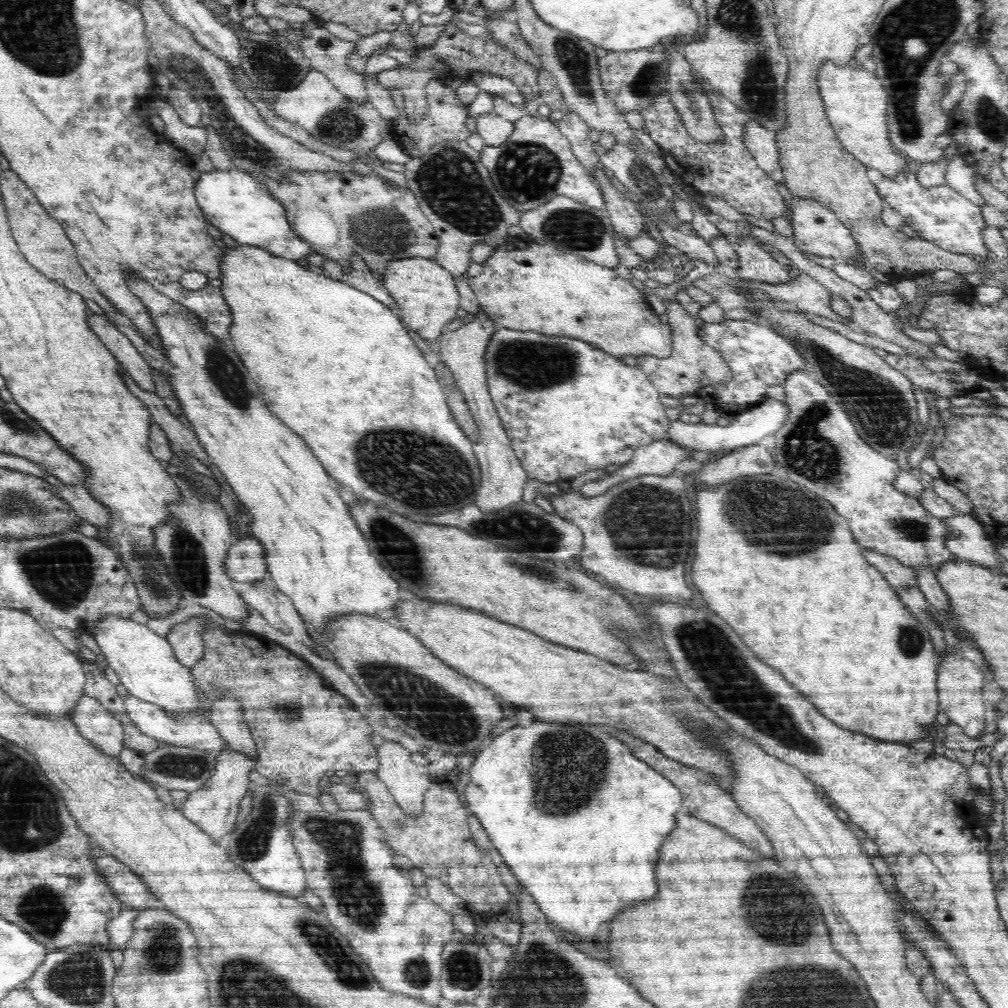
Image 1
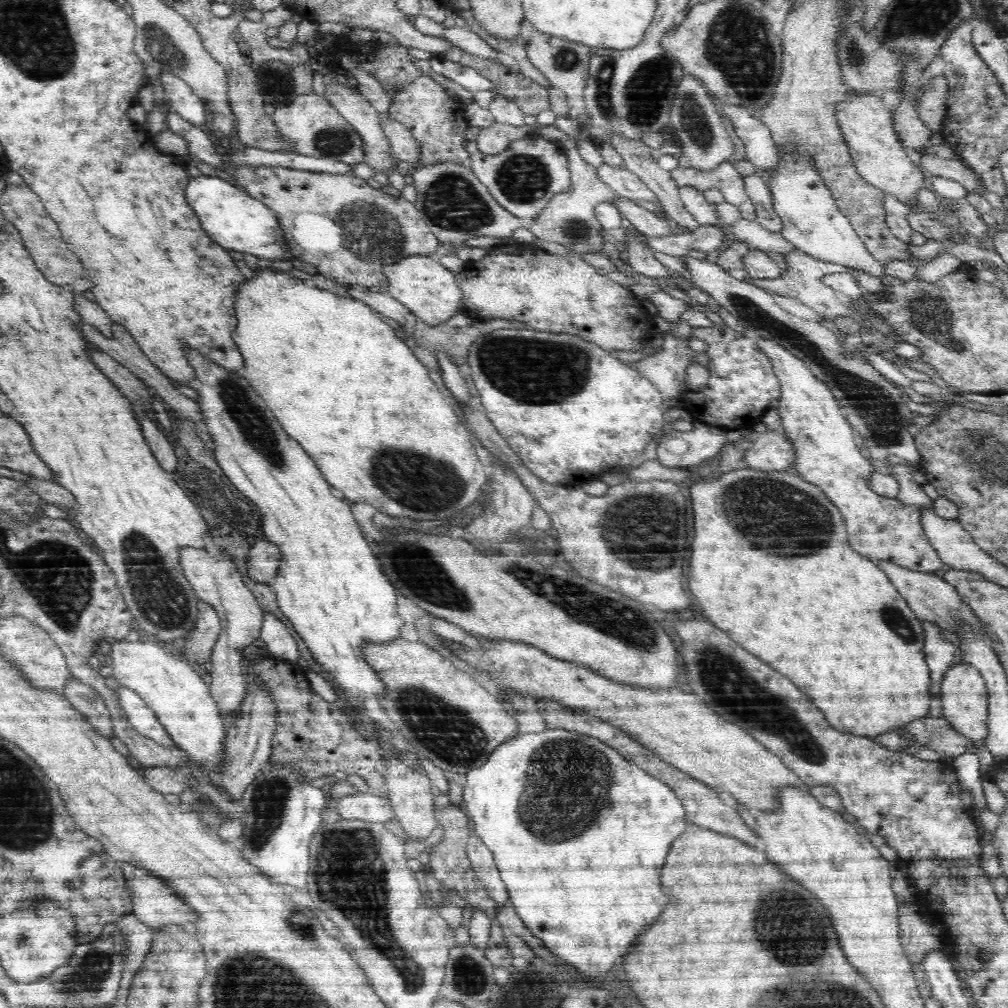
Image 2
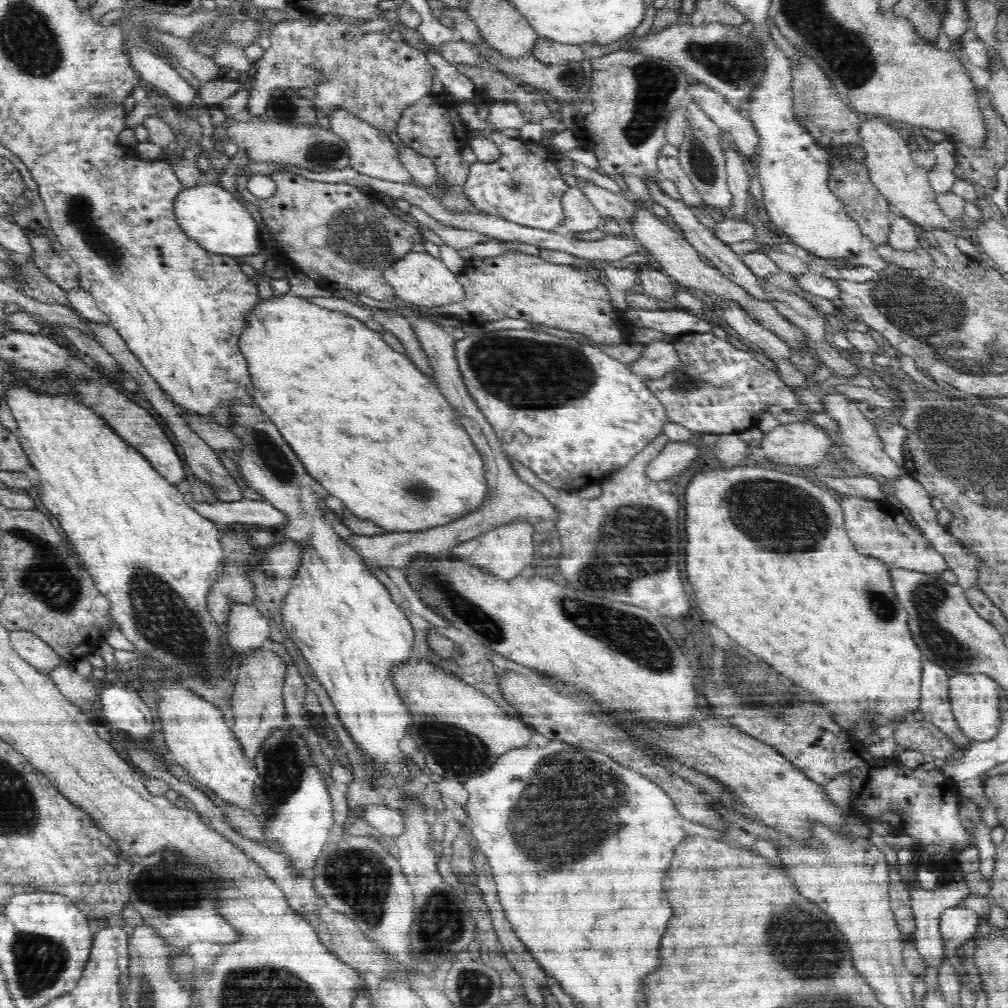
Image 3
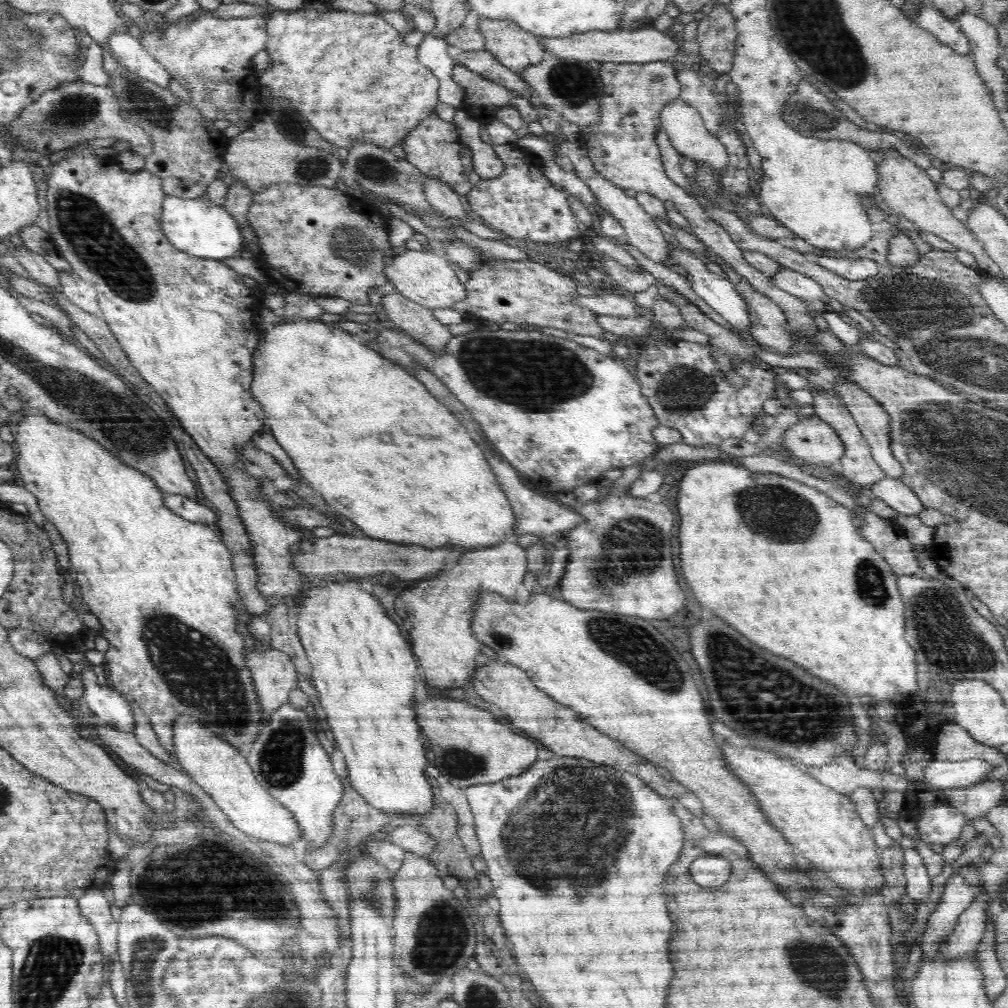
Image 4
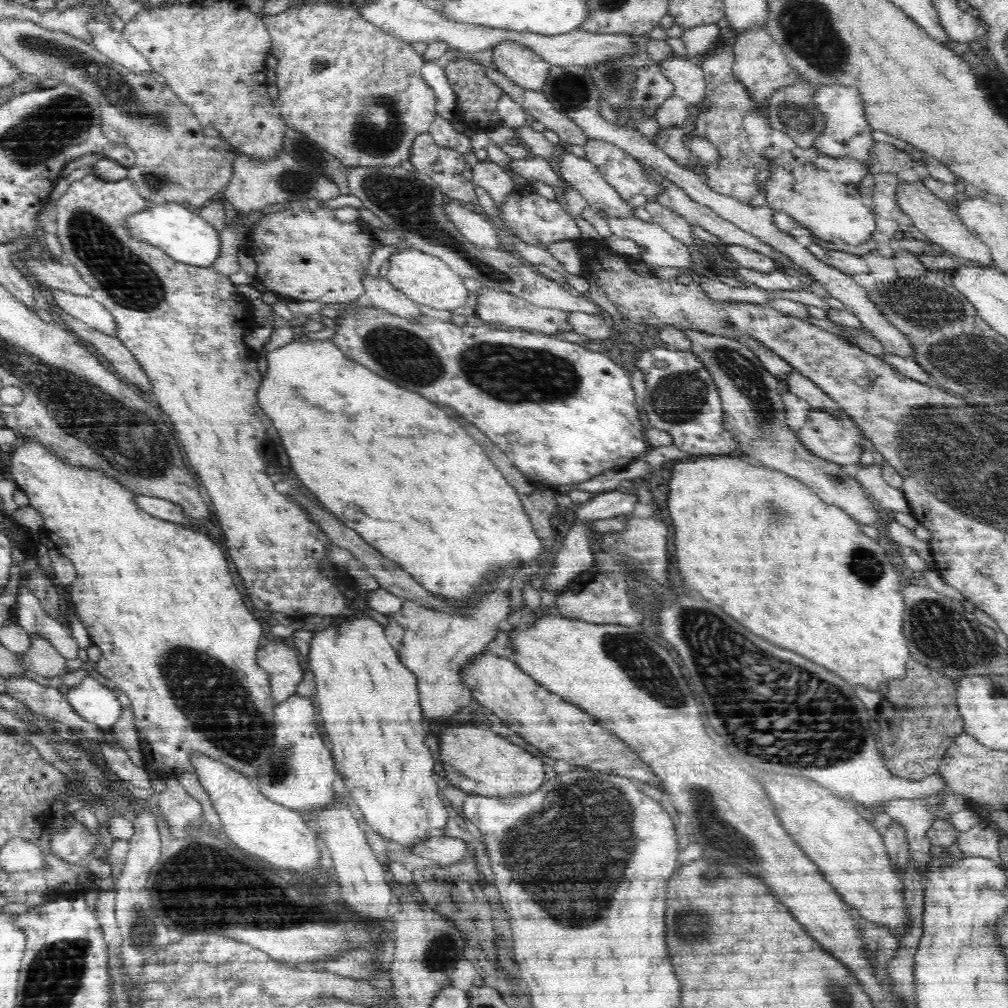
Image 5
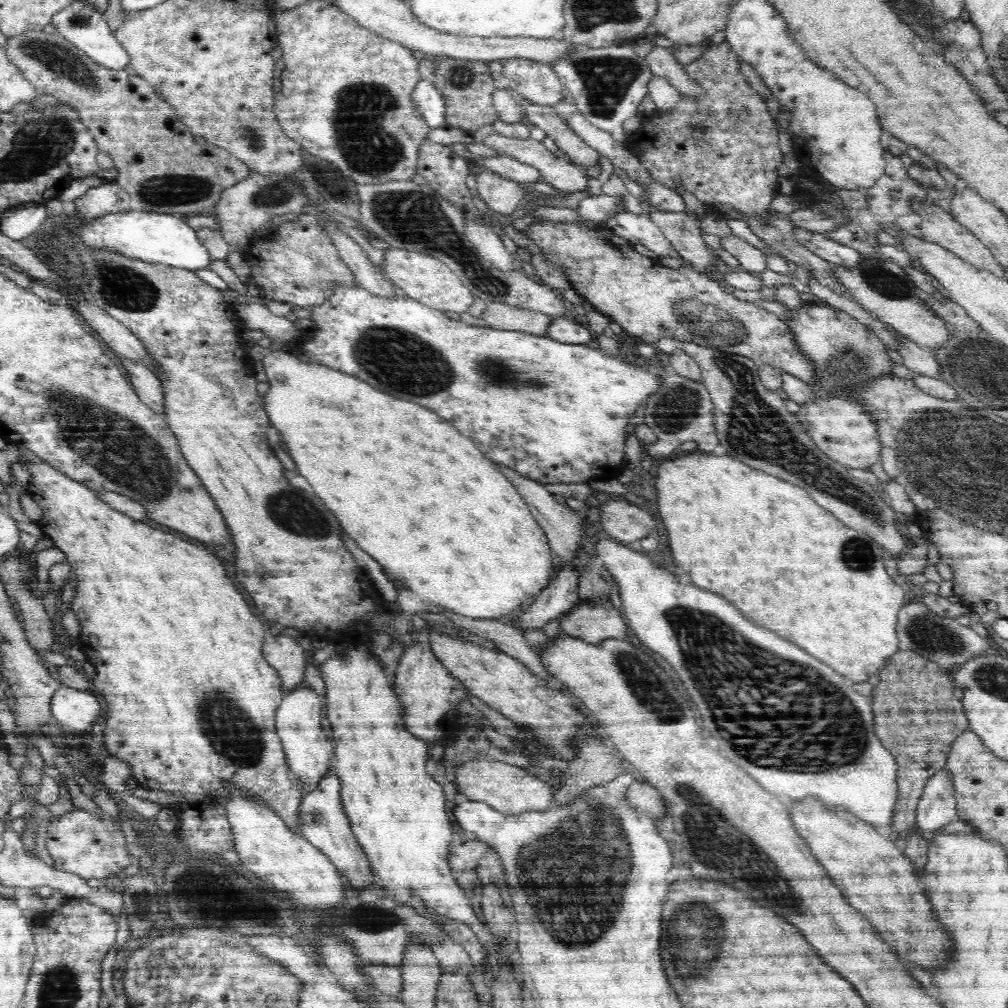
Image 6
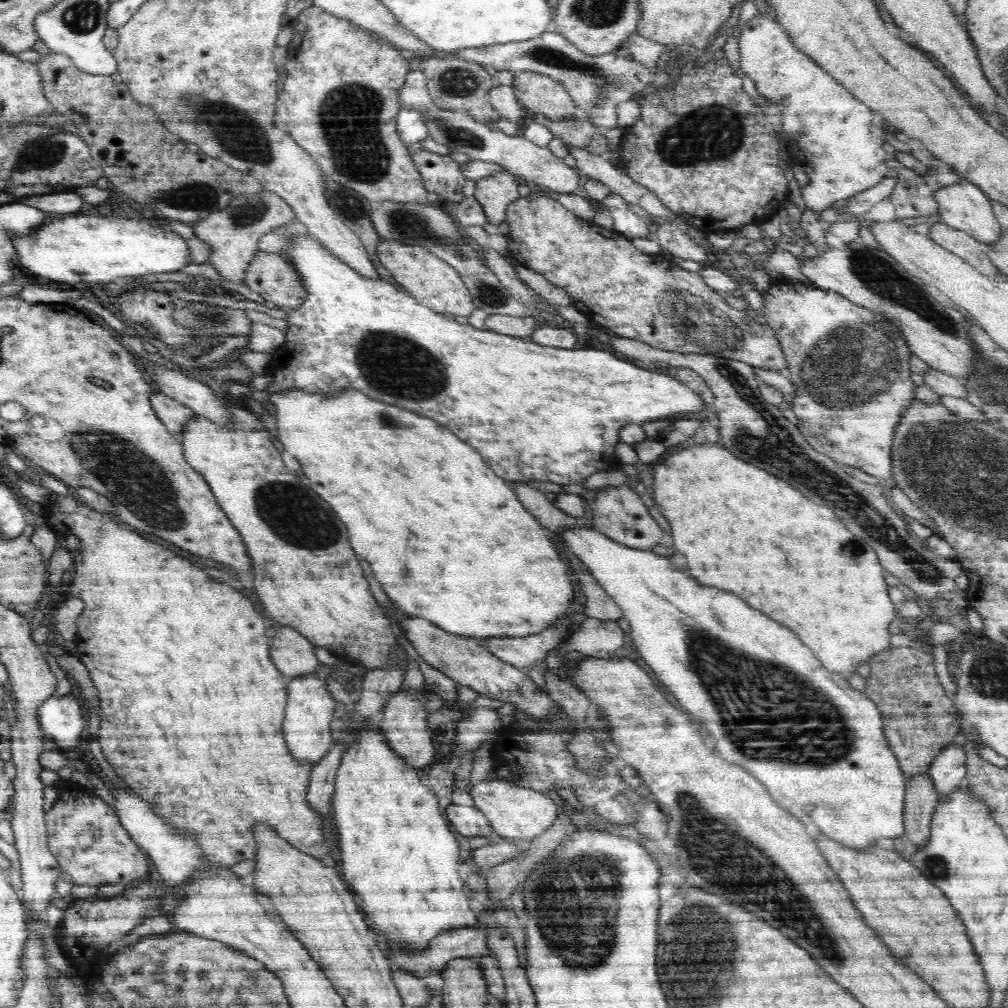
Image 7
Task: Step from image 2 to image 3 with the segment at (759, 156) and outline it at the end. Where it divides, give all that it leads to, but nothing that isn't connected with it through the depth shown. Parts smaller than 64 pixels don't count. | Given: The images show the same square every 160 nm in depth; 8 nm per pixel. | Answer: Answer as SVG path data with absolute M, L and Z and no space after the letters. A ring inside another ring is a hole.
M691 81L686 94L698 104L709 120L724 130L742 156L754 160L756 150L759 150L759 138L755 124L747 118L744 110L734 108L724 95L704 83Z

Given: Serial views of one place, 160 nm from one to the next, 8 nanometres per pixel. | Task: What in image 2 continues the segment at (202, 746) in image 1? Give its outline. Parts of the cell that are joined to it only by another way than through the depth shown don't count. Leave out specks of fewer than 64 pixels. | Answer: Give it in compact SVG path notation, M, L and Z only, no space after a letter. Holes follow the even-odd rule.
M126 687L117 690L120 707L123 708L128 722L140 733L170 749L178 749L175 742L158 721L154 712L145 705L138 693Z

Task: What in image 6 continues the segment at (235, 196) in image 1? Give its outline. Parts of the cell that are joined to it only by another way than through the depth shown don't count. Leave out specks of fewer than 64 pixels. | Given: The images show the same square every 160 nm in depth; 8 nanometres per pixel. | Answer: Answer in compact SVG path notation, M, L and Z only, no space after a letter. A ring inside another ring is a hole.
M128 210L128 211L107 214L106 216L100 219L101 219L100 221L94 222L91 225L91 228L83 233L84 240L87 240L88 243L91 243L91 246L115 247L116 251L120 251L120 253L123 253L124 255L130 255L131 258L140 258L140 259L143 259L144 262L167 263L168 266L176 266L182 269L192 270L192 271L207 268L208 266L210 266L212 262L210 255L208 254L208 251L204 248L204 246L202 246L202 243L198 241L198 237L196 237L196 231L194 231L194 229L186 225L186 217L184 217L184 215L181 215L181 219L180 219L180 217L176 218L174 214L168 214L167 212L161 212L160 214L158 214L156 211L129 211Z

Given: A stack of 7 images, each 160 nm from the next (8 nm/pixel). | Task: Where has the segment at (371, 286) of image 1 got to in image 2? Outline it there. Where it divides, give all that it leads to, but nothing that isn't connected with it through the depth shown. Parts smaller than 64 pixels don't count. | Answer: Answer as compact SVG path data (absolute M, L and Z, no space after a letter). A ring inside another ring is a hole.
M350 284L347 288L349 295L374 307L380 314L383 314L398 327L401 327L408 336L413 334L416 317L404 304L394 299L388 291L372 292L368 291L366 286L358 286L356 284Z

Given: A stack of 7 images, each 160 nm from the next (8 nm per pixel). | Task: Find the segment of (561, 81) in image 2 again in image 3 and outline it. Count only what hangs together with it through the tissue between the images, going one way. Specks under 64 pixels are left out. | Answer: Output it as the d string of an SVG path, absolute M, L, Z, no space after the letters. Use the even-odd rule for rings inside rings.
M538 36L531 56L548 65L565 65L570 61L581 64L584 60L584 50L580 44L566 44Z

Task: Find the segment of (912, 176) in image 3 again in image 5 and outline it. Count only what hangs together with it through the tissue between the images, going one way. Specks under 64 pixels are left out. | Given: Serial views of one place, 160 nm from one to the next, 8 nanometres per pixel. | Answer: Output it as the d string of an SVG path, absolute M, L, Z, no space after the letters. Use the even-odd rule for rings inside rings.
M902 182L896 190L897 206L906 214L906 221L915 226L922 234L928 237L933 244L940 245L945 252L972 260L982 267L992 267L993 260L990 249L978 236L970 233L961 222L961 218L950 210L946 201L937 198L928 191L927 184L908 184Z

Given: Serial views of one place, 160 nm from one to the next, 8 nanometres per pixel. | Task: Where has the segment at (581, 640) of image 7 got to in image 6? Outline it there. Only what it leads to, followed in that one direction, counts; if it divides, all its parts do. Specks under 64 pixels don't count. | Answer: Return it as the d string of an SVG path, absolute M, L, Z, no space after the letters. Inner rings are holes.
M578 604L559 616L559 624L564 634L587 640L588 643L600 643L604 639L622 639L626 635L626 626L622 614L612 608L612 604L594 606Z

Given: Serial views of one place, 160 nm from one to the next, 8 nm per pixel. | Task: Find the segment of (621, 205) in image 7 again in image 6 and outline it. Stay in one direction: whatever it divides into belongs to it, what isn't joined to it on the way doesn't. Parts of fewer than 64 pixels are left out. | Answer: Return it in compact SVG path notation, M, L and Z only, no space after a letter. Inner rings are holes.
M629 211L616 213L608 220L608 228L630 244L643 244L659 256L679 257L672 243L654 225L651 215L638 215Z

